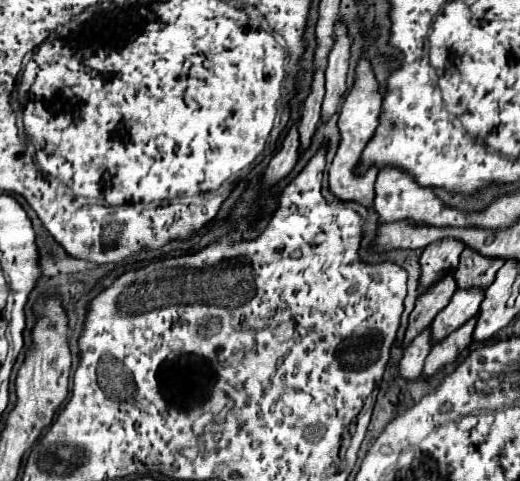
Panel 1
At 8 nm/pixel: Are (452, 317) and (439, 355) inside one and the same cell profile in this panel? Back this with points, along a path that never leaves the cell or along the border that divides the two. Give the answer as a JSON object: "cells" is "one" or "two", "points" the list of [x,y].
{"cells":"two","points":[[434,343],[445,339],[451,332],[466,324],[470,317],[479,314]]}

